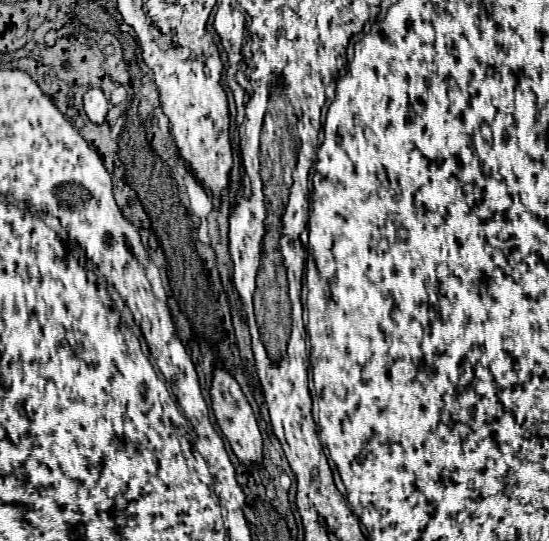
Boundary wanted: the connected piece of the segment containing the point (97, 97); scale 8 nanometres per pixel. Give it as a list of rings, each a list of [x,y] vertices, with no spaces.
[[[88,88],[84,94],[84,112],[94,124],[102,124],[108,112],[108,100],[100,88]]]

